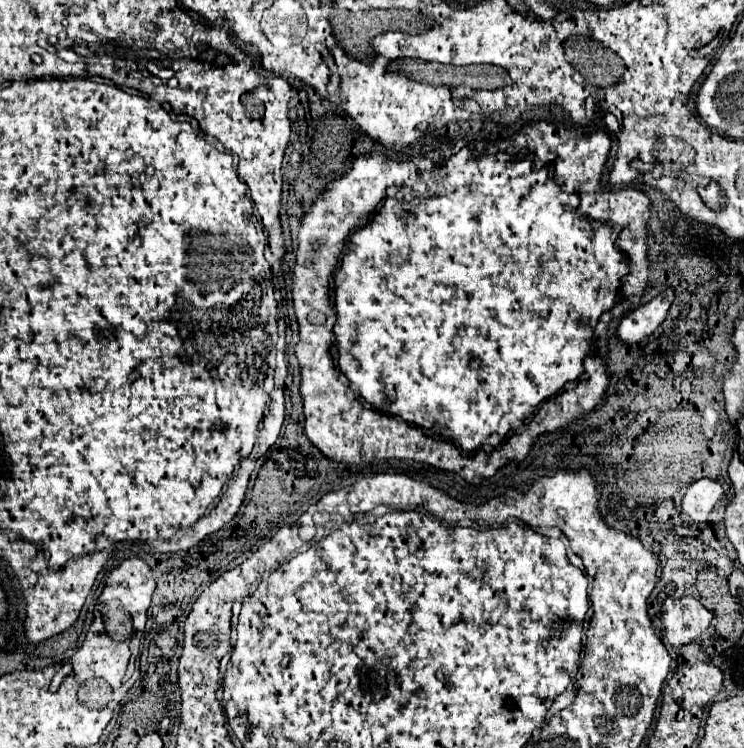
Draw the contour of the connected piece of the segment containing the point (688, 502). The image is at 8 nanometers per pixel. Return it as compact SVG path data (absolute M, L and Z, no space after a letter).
M702 478L686 490L682 498L682 512L688 514L694 522L706 522L708 514L712 512L716 502L722 498L722 494L724 490L716 480Z

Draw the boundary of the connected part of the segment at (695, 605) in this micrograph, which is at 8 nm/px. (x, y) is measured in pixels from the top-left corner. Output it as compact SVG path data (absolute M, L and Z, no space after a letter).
M696 598L666 600L662 612L662 638L676 647L690 644L710 626L710 620L712 614Z

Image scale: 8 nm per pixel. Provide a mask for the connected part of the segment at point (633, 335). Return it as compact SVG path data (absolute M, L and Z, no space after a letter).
M666 288L648 304L638 306L630 314L626 314L618 326L618 340L626 344L638 344L650 334L654 334L654 330L666 320L672 302L674 302L674 290Z

